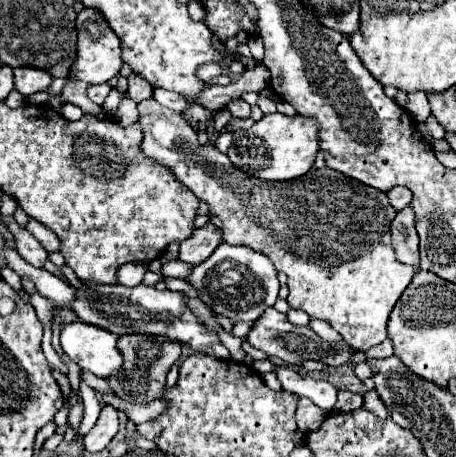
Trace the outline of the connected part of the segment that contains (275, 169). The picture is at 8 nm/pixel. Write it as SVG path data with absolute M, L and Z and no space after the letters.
M275 113L275 115L265 115L247 131L235 131L227 157L237 169L253 177L265 181L289 181L305 175L313 167L317 151L319 151L317 121L303 115L287 117Z

